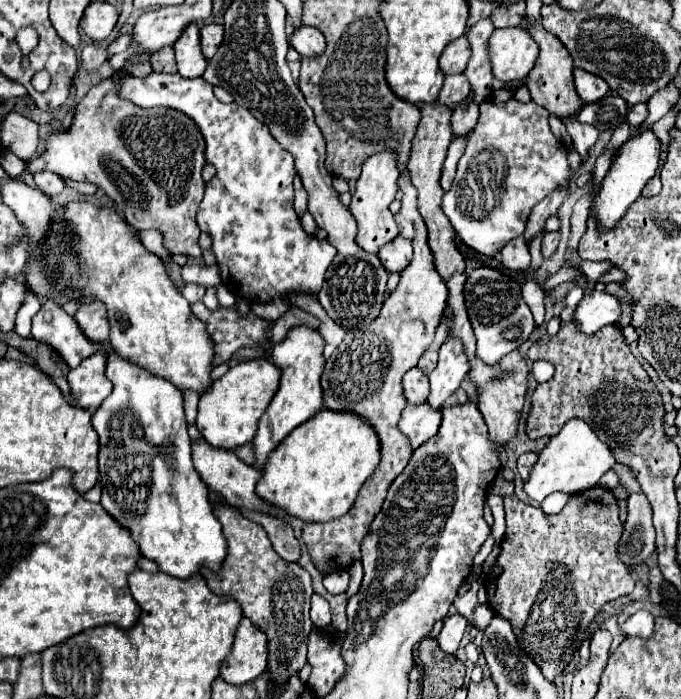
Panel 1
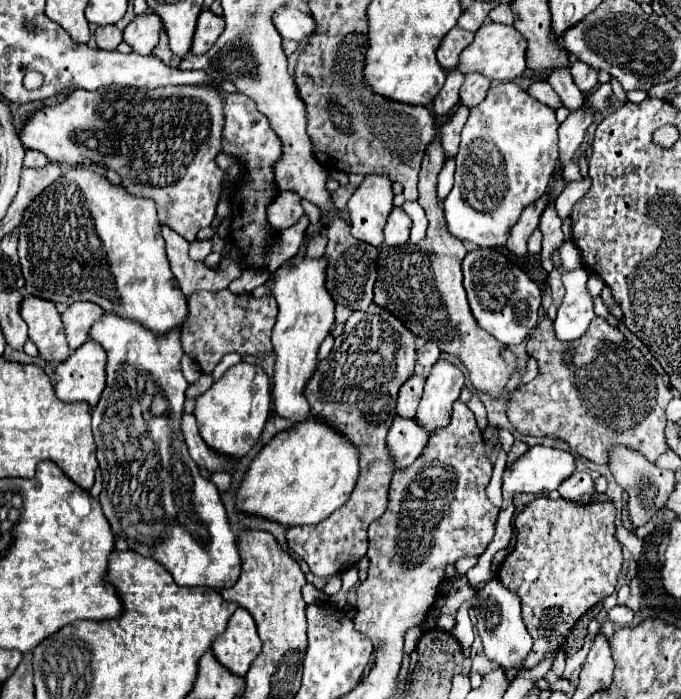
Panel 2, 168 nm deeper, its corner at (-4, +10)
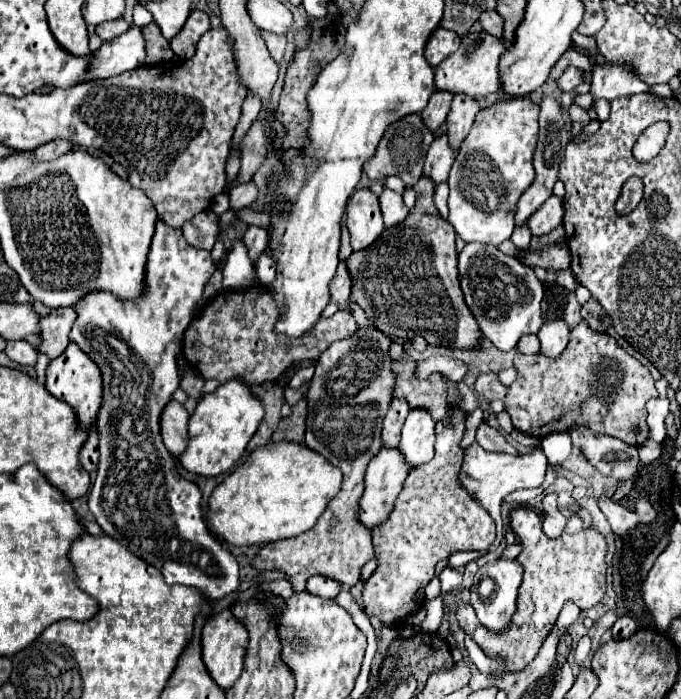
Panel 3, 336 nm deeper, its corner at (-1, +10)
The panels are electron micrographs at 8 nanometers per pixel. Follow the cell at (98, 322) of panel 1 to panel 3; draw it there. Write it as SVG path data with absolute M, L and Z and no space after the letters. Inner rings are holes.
M73 307L53 309L47 317L39 321L41 327L41 341L37 345L39 353L45 353L49 359L59 357L67 345L69 345L69 325L73 325L77 313L73 313Z

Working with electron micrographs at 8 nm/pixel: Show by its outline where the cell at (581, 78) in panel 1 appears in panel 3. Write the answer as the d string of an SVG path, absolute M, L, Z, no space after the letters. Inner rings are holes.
M569 67L559 79L557 79L557 87L561 91L573 91L579 83L583 81L583 71L577 67Z

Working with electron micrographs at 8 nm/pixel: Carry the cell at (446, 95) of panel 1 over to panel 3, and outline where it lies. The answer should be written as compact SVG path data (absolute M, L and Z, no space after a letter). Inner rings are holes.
M435 91L433 97L429 97L427 107L421 111L421 119L429 131L435 133L445 123L445 117L451 107L451 99L453 95L447 91Z

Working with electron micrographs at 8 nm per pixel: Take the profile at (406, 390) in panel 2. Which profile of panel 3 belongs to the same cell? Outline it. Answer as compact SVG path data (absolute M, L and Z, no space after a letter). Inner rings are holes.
M393 399L389 405L389 413L385 415L383 421L383 431L381 431L381 443L387 449L395 449L401 437L401 425L405 417L409 415L409 407L401 399Z

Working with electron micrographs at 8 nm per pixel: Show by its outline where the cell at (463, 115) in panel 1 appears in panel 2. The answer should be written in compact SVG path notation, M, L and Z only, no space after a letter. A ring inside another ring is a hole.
M458 105L454 113L448 117L448 121L440 127L442 133L442 147L446 157L454 157L458 153L458 143L460 143L460 131L468 121L470 109L466 105Z

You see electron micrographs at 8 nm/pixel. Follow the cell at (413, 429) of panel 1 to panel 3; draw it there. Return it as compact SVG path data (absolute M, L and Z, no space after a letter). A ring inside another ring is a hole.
M381 449L371 459L365 473L365 491L359 499L357 519L361 525L371 531L387 521L407 473L397 449Z

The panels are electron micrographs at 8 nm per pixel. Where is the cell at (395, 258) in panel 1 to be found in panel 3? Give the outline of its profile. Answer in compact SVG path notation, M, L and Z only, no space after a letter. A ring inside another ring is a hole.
M383 187L383 193L379 195L379 205L381 205L385 227L399 225L409 213L409 209L403 203L403 197L399 193L391 191L389 187Z

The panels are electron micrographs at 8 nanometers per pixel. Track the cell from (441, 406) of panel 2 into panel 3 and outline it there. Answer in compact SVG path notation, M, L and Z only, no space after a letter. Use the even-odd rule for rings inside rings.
M423 409L411 411L405 419L399 453L407 461L409 469L423 465L433 459L433 441L435 441L435 421Z

